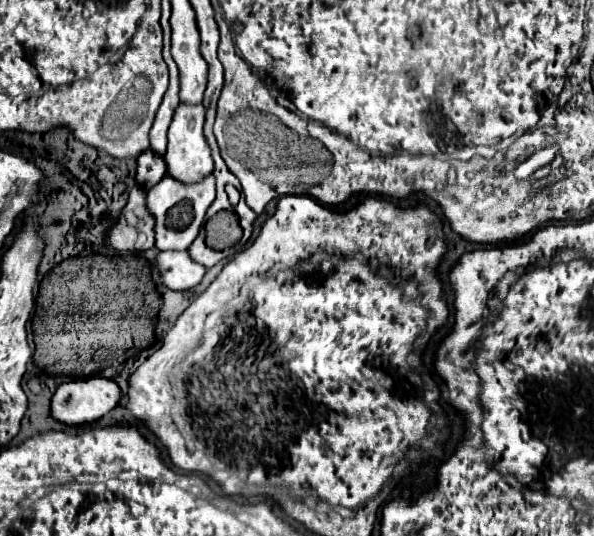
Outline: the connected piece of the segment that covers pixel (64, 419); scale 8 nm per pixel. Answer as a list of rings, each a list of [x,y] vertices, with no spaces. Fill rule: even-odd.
[[[85,379],[61,385],[51,399],[51,417],[65,425],[101,419],[119,401],[119,387],[111,379]]]

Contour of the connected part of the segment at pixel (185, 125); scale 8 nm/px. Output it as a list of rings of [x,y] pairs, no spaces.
[[[179,105],[173,117],[173,123],[169,127],[169,145],[165,153],[167,173],[171,179],[181,183],[197,183],[199,179],[205,179],[213,171],[213,159],[211,149],[203,137],[203,123],[205,123],[205,107],[203,105]]]

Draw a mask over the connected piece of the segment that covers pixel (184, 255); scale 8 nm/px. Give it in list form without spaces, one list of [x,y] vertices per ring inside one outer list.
[[[163,251],[155,255],[159,271],[157,281],[171,291],[187,291],[195,287],[205,275],[205,267],[195,263],[187,251]]]

